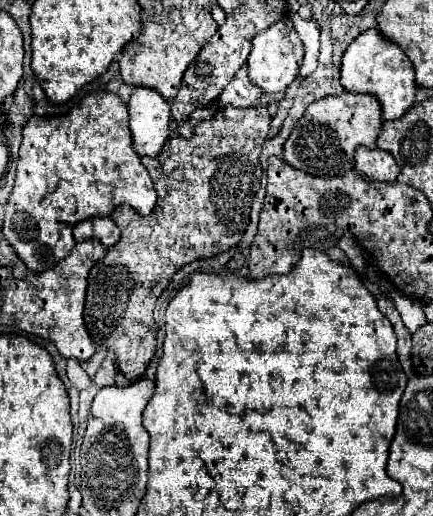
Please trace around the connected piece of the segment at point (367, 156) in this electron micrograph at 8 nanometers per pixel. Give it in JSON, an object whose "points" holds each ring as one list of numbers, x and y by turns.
{"points":[[357,147,355,169,365,173,365,177,381,183,393,183,399,175,399,167,393,161,393,157,389,157,389,153,367,147]]}

